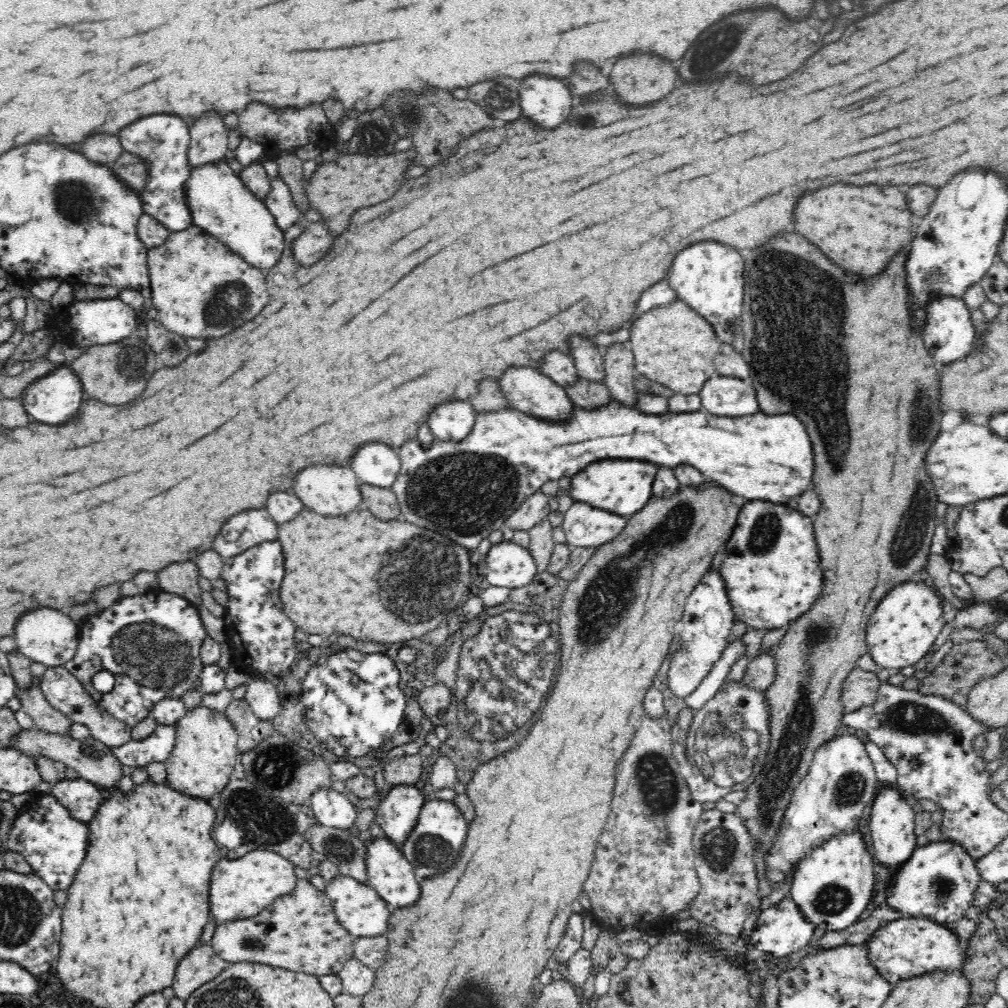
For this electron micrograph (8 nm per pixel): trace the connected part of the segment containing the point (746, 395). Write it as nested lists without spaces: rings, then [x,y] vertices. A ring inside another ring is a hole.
[[[713,375],[698,392],[702,400],[701,411],[722,417],[742,417],[759,412],[757,392],[748,380]]]

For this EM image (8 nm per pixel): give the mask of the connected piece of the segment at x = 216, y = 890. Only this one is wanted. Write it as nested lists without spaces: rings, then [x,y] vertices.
[[[263,849],[248,852],[237,860],[221,859],[214,872],[210,884],[210,912],[218,924],[244,920],[245,917],[256,916],[264,907],[274,904],[280,896],[288,896],[296,890],[298,878],[294,875],[294,863]]]

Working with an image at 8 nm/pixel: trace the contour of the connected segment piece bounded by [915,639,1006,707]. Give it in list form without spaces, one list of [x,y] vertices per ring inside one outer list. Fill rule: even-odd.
[[[984,639],[963,640],[951,648],[950,653],[945,656],[940,665],[925,678],[919,680],[919,685],[915,691],[924,694],[937,694],[946,700],[951,700],[954,704],[965,707],[972,686],[986,676],[994,676],[998,672],[1002,672],[1004,668],[1006,668],[1006,664],[1004,664],[1003,658],[996,655]]]

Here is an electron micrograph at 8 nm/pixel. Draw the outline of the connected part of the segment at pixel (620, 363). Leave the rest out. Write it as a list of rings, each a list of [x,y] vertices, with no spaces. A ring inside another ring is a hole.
[[[624,344],[610,345],[604,353],[605,382],[611,397],[618,404],[636,408],[638,396],[644,395],[636,390],[635,364],[633,353]]]

